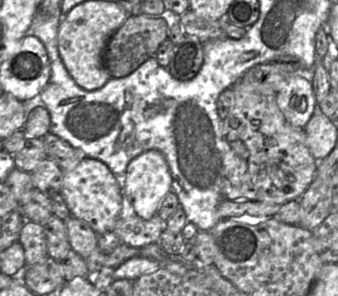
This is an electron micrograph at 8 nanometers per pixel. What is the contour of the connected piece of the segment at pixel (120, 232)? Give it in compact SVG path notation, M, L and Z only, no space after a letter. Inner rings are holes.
M157 214L149 220L138 215L129 218L120 217L113 227L113 232L123 244L131 247L144 247L157 243L166 229L166 221Z

